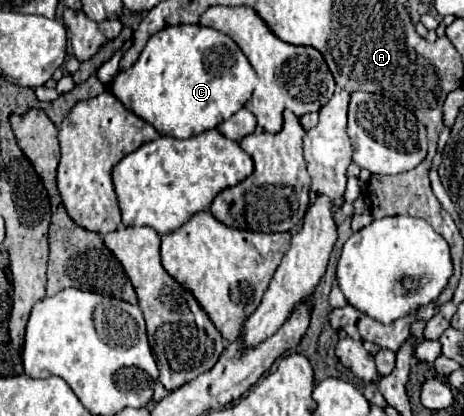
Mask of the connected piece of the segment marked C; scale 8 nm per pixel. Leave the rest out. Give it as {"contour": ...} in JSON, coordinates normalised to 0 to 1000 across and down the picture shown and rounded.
{"contour":[[[371,60],[319,94],[293,151],[246,185],[246,195],[237,200],[237,219],[272,262],[323,296],[345,325],[405,334],[435,315],[466,310],[478,291],[517,267],[543,233],[552,204],[552,171],[543,166],[517,113],[491,84],[435,60]]]}

